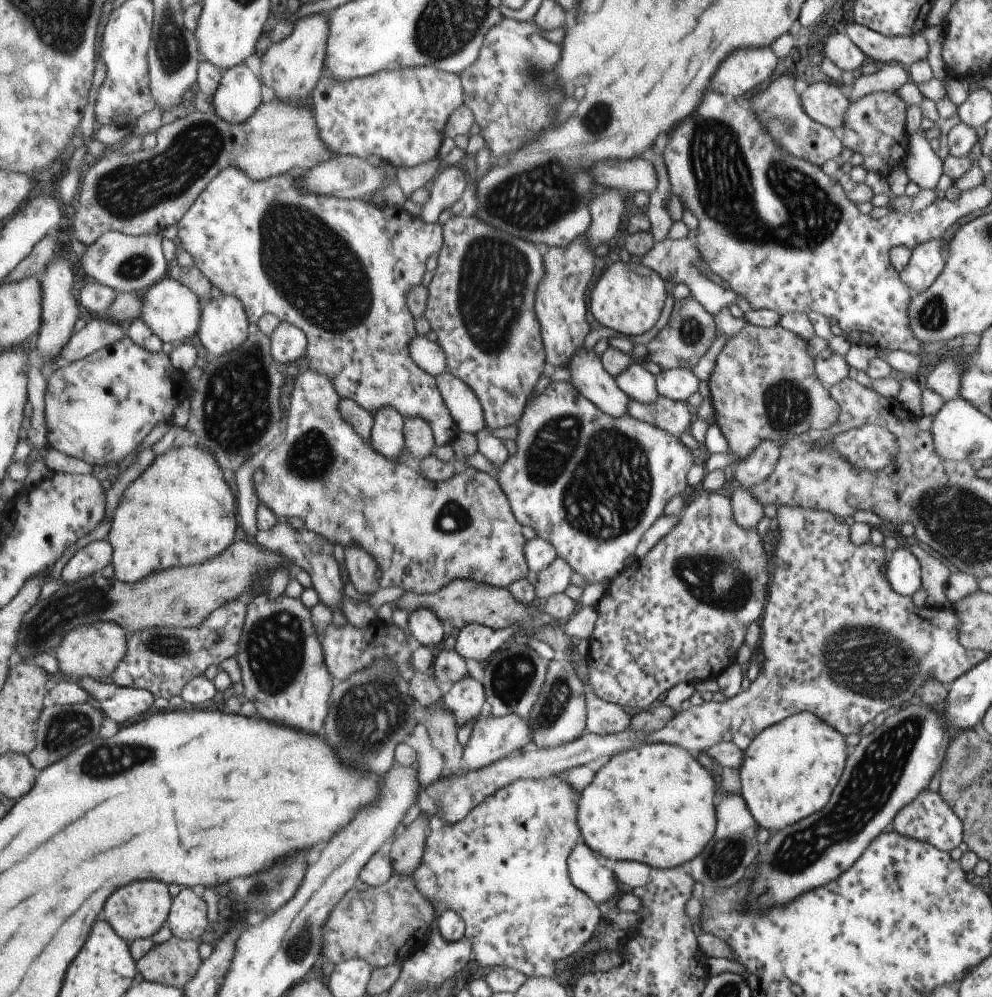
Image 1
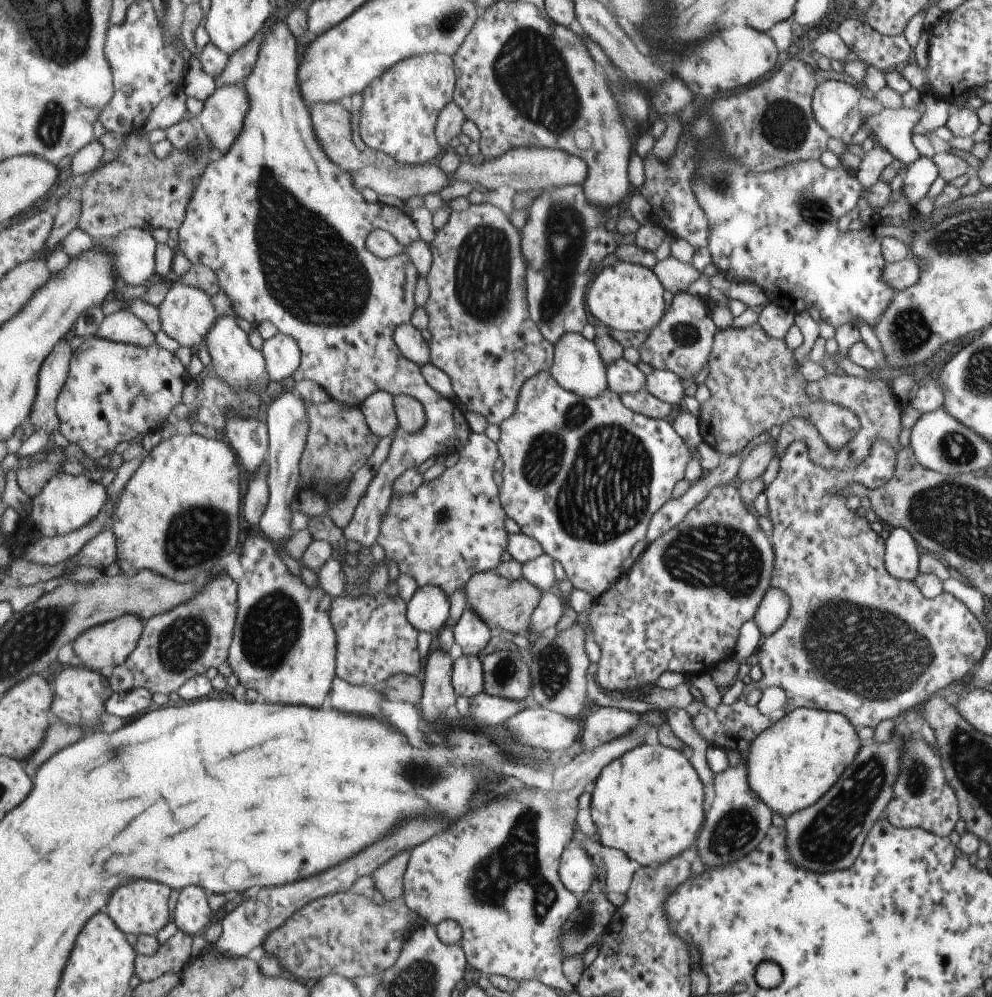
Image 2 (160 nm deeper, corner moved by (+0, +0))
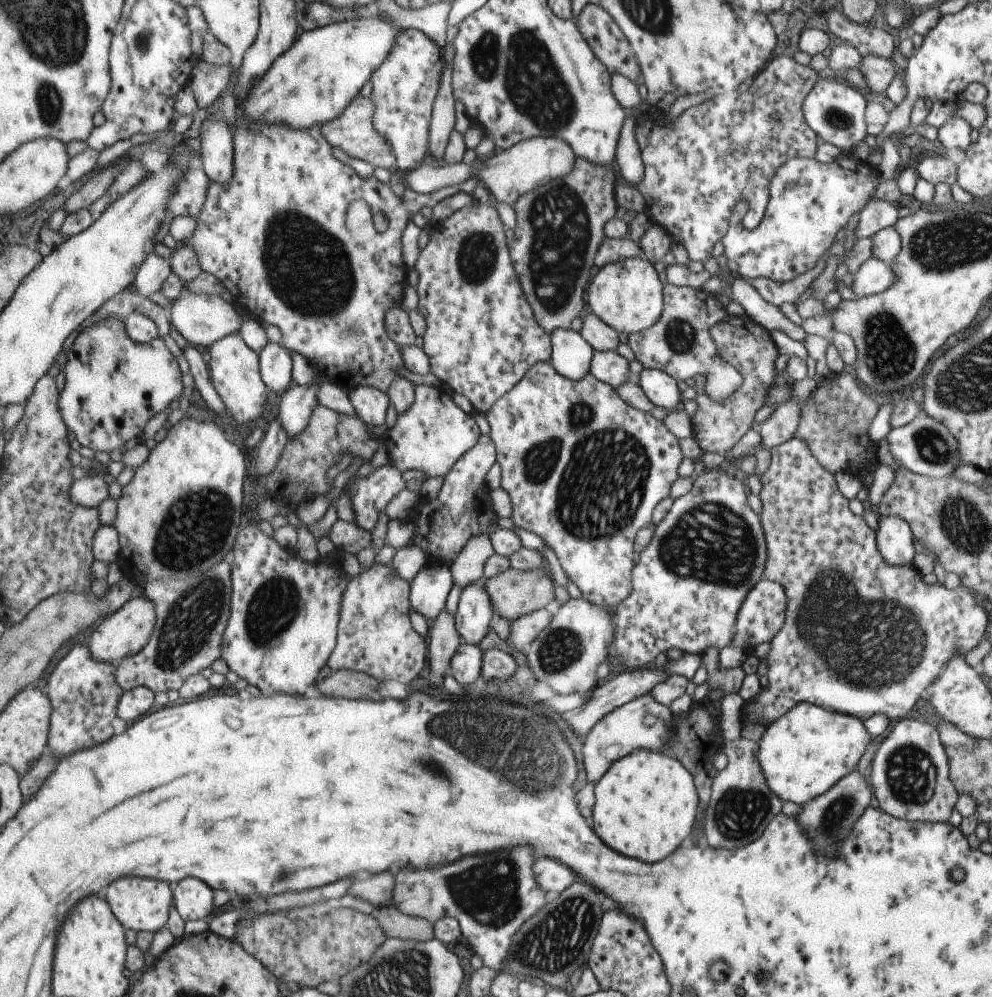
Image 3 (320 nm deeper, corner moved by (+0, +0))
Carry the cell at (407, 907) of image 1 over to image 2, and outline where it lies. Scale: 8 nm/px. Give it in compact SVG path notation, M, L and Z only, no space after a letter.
M353 890L314 900L272 930L263 950L281 957L287 975L293 974L305 981L322 979L332 973L353 980L386 971L398 962L404 944L415 932L417 924L424 922L405 900L385 902L385 905L379 905Z

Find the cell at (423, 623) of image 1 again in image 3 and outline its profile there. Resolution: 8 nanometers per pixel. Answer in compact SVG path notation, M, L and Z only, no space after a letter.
M427 562L410 583L413 612L424 614L431 622L446 609L455 580L448 564Z

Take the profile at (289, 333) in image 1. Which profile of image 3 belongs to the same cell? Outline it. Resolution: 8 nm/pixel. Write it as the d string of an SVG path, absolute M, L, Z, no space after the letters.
M269 342L259 353L262 363L262 377L266 385L275 392L285 392L295 386L293 381L293 360L281 342Z

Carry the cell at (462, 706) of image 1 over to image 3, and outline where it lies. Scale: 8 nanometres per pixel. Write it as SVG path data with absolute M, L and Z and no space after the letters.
M462 642L450 662L450 674L465 686L477 682L481 676L484 653L479 645Z

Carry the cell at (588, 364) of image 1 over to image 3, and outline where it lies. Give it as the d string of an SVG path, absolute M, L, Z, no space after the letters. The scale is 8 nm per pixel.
M558 328L558 330L551 331L550 339L553 351L550 352L549 361L553 365L555 372L574 381L579 380L585 373L589 373L589 363L594 350L587 344L586 340L581 338L577 331Z

